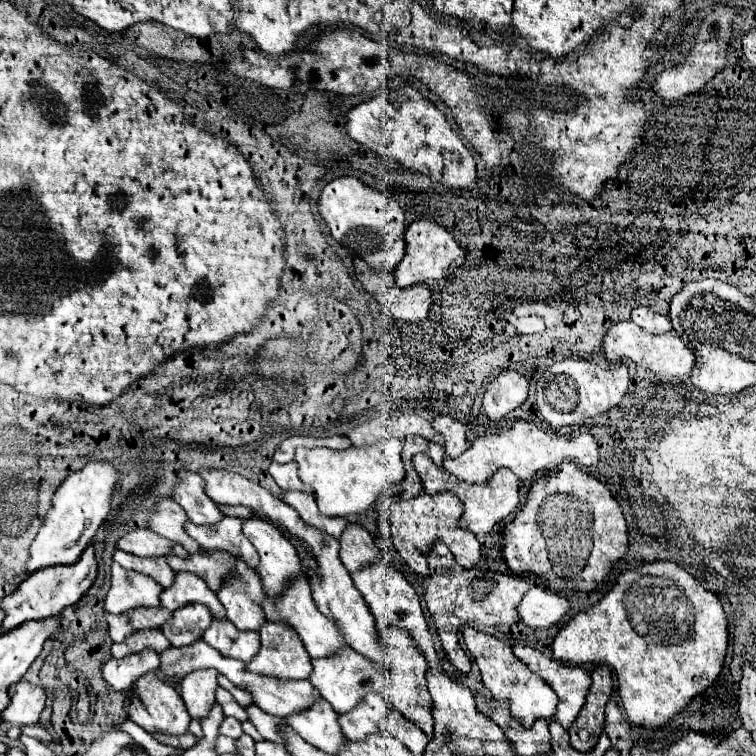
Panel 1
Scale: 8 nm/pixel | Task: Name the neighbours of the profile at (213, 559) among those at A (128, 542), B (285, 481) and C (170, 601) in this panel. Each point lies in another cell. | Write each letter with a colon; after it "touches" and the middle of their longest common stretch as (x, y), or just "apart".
A: touches (178, 556)
B: apart
C: touches (200, 577)

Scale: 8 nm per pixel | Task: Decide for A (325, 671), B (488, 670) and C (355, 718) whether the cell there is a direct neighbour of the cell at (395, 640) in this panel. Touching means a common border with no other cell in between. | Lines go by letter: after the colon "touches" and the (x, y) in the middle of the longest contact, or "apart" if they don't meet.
A: touches (390, 679)
B: apart
C: touches (388, 700)

